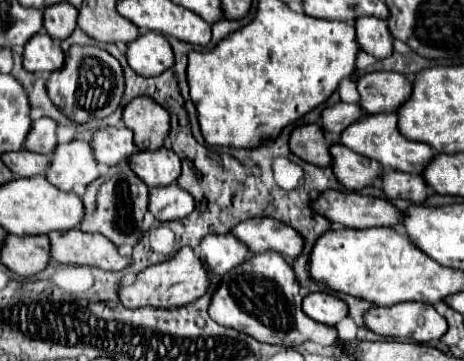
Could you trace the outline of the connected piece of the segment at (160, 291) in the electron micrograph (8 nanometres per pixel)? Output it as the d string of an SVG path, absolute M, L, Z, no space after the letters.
M180 248L170 260L152 264L136 274L132 284L120 284L118 296L124 306L128 308L142 308L142 306L154 306L154 308L174 308L174 306L186 306L200 298L208 288L208 274L204 270L202 260L194 254L192 248Z

